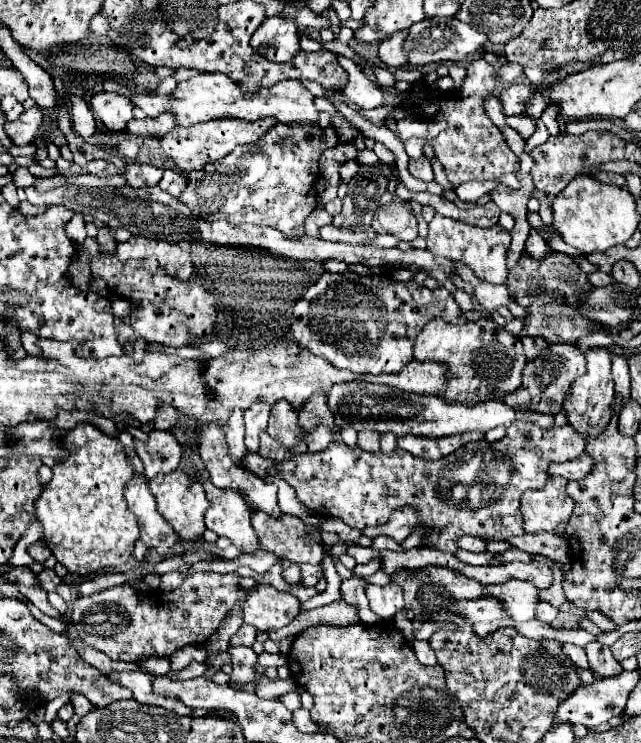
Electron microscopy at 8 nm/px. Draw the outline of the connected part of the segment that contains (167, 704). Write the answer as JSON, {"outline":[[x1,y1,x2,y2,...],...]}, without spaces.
{"outline":[[134,670,134,672,106,672,106,674,116,684,120,684,124,688,130,688,132,694,134,694,134,700,140,702,140,704,156,704,156,706,168,708,176,714,182,714,182,716,190,716,190,712,192,712,192,708,178,702,178,698,166,698,166,696,154,694,152,692,152,678,144,672]]}

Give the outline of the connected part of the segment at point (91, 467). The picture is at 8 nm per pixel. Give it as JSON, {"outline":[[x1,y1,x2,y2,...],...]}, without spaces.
{"outline":[[82,422,64,434,64,446,68,450,66,460,52,468,52,480,36,498,36,516,42,522,48,548,70,574,78,576,126,564,138,538,138,526,122,494,124,484,134,476,122,444]]}

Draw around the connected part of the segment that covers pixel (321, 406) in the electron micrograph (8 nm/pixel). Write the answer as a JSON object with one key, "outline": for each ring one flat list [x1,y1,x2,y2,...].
{"outline":[[312,394,312,398,308,398,308,406,304,406,304,410,300,410,298,414,298,426,302,428,316,428,318,424,328,426,330,430,338,430,338,426,334,426,334,416,328,410,326,398,324,394]]}

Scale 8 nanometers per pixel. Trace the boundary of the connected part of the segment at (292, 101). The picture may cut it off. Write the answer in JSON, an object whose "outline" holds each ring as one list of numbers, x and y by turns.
{"outline":[[204,74,194,76,186,82,180,82,178,88,170,94,172,104,170,110,178,116,176,126,194,126,198,122,210,122,210,120,222,120,222,118,240,118,240,120,260,120,266,116,274,116,280,122,316,122,318,110,314,108,314,96,298,82,298,80,286,80,278,82,276,86,270,86,268,90,240,90,232,78,226,74]]}

